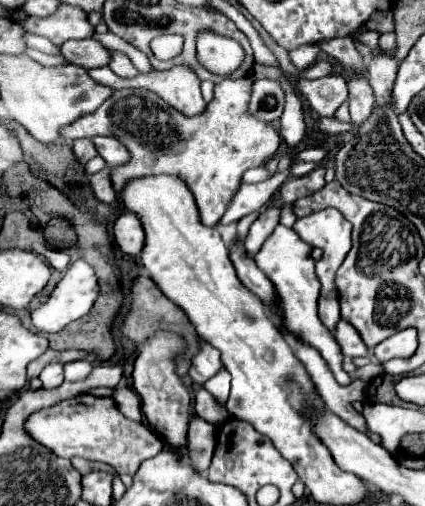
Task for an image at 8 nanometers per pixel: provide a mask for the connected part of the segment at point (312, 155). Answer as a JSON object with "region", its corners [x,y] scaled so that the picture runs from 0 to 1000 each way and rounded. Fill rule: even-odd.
{"region":[[[734,289],[722,292],[722,296],[708,296],[704,304],[699,304],[699,316],[727,316],[727,320],[741,320],[741,324],[751,324],[755,316],[769,304],[769,296],[755,289]]]}

